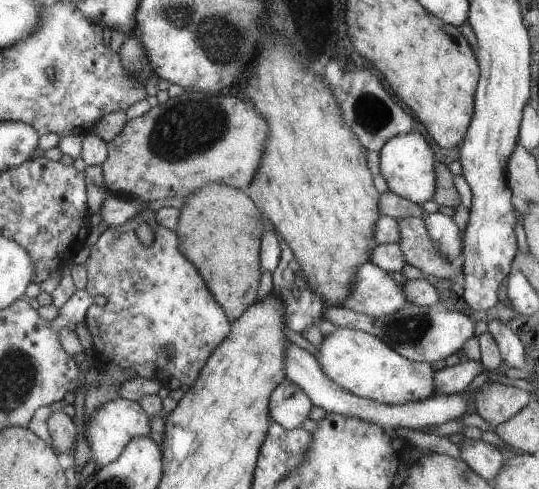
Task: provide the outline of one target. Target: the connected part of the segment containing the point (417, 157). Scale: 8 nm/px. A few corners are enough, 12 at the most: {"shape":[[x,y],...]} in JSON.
{"shape":[[417,132],[387,139],[379,174],[393,194],[432,200],[433,153]]}

